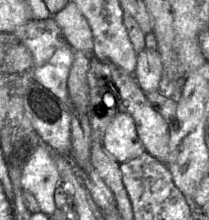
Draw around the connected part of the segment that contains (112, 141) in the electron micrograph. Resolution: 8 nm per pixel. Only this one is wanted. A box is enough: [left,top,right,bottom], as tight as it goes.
[103,111,147,165]

